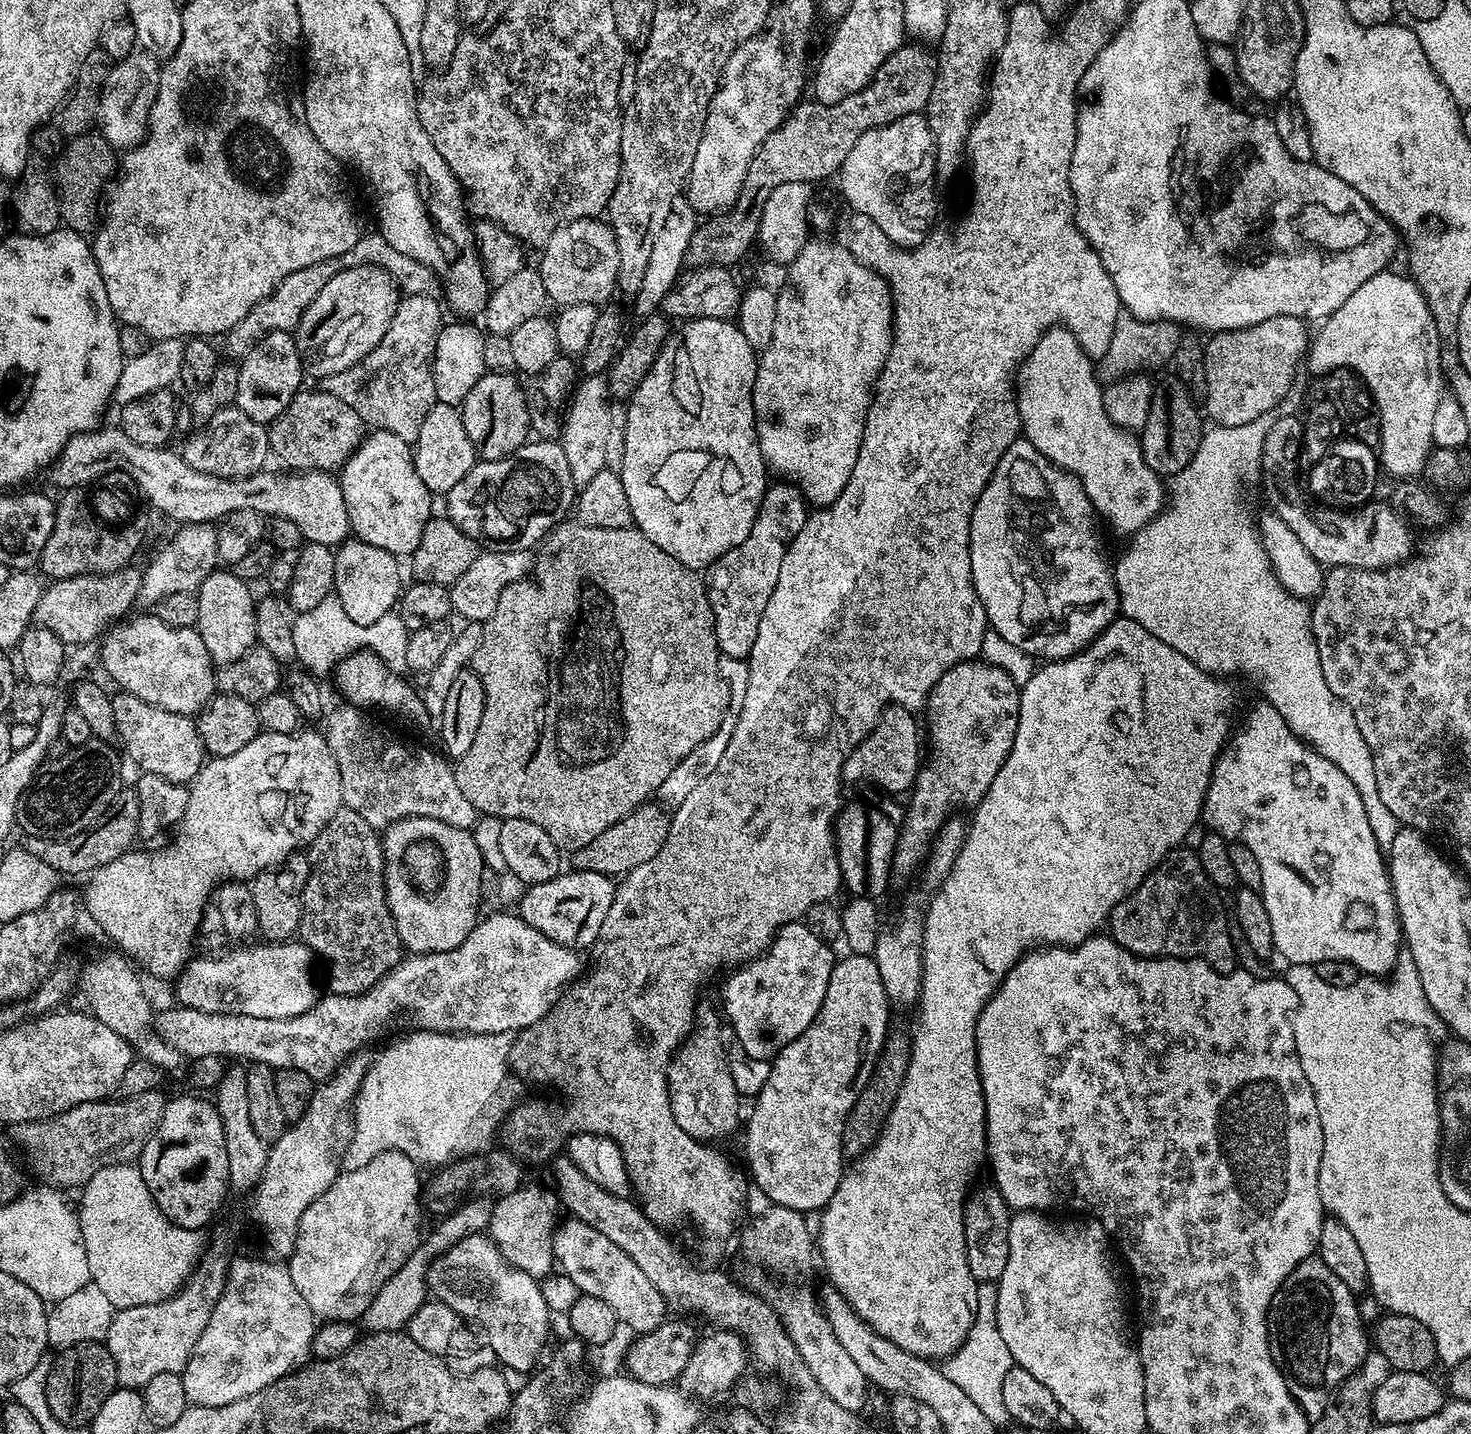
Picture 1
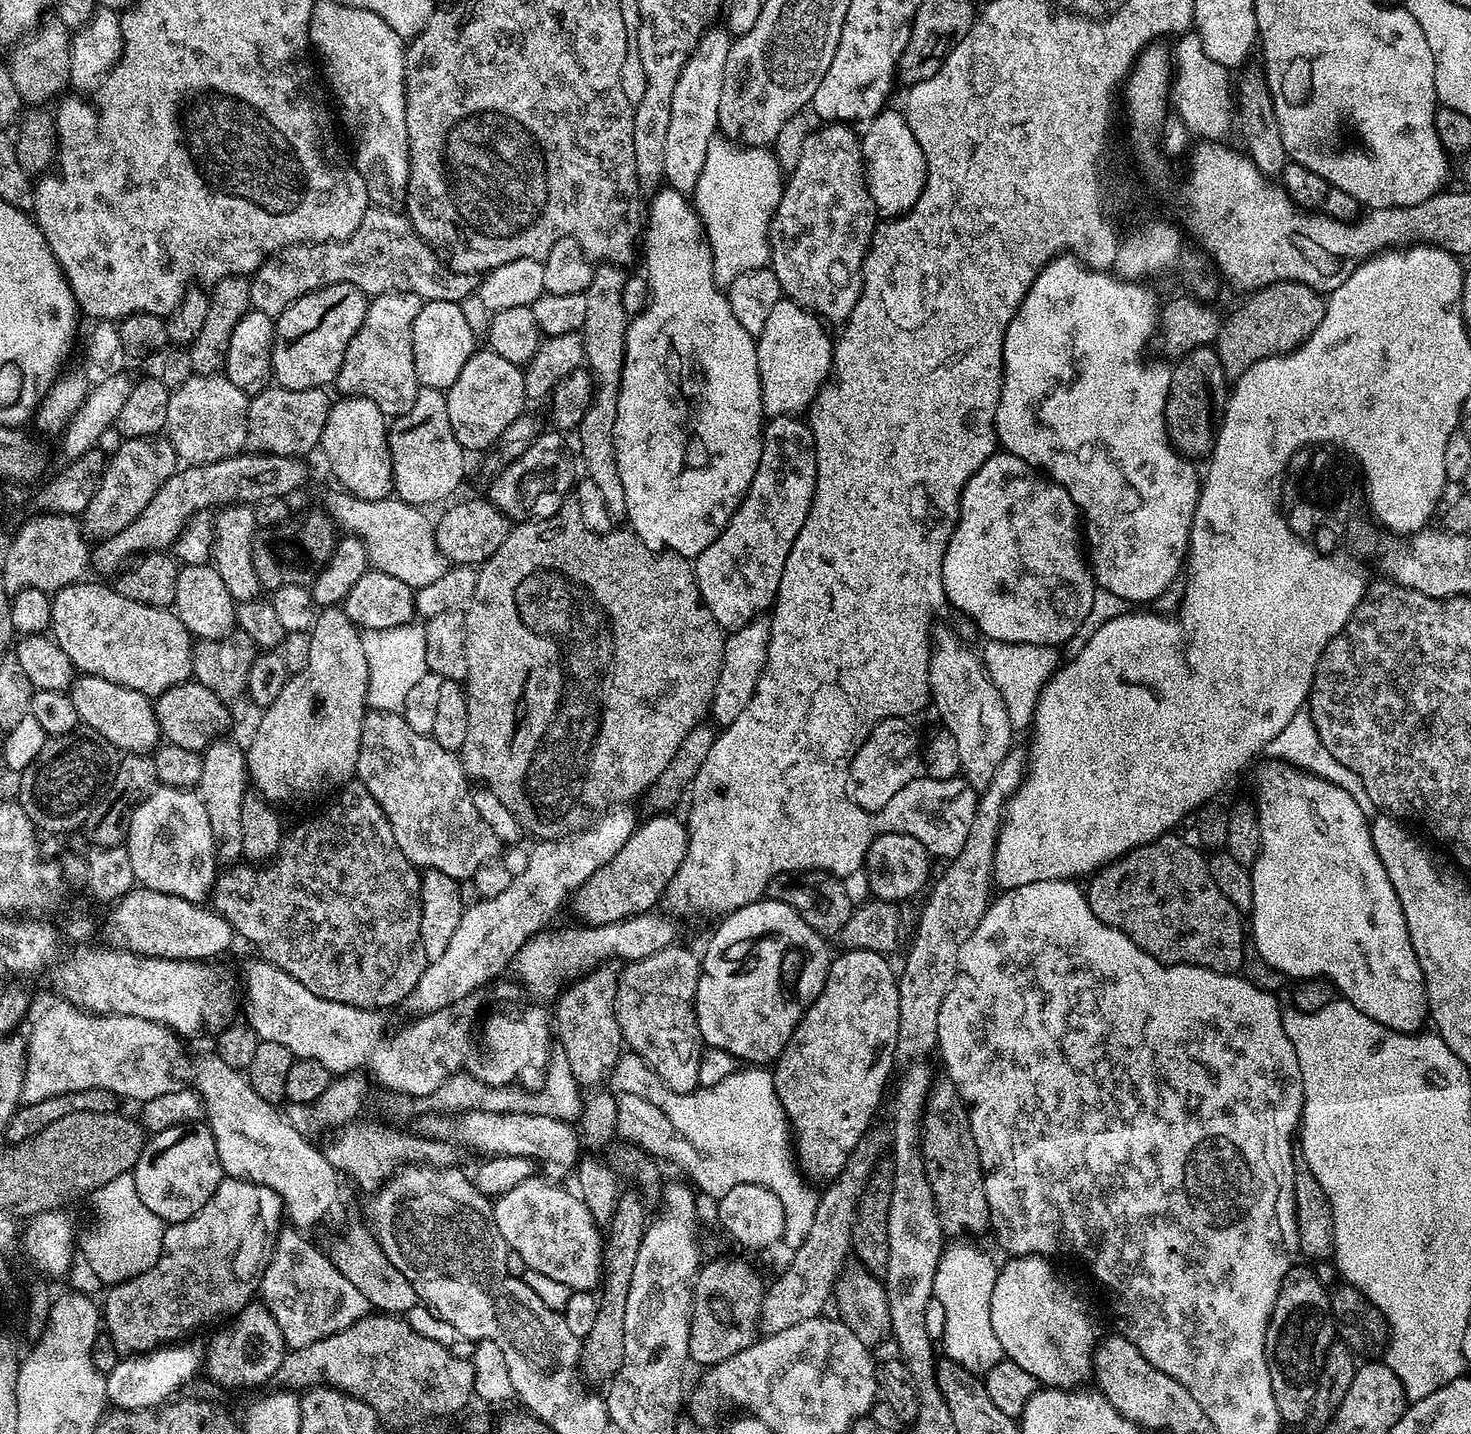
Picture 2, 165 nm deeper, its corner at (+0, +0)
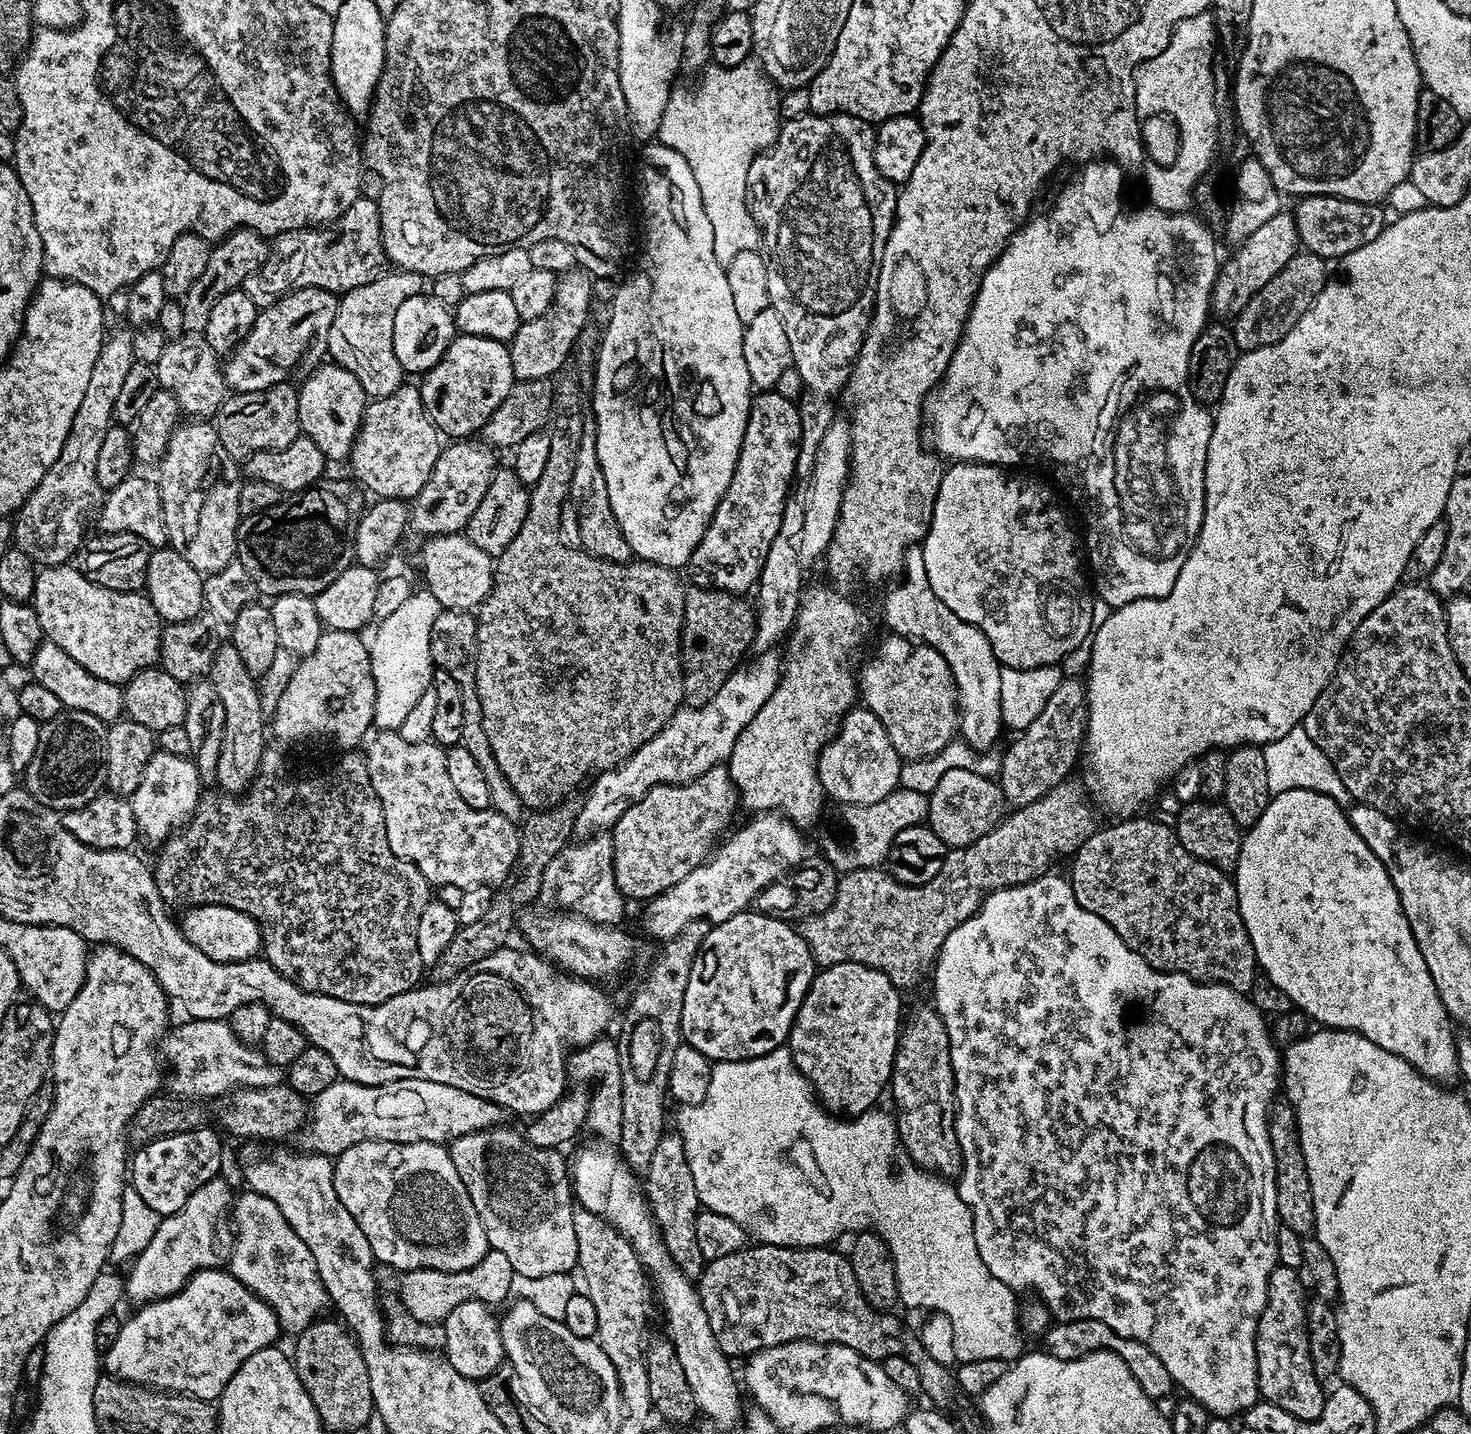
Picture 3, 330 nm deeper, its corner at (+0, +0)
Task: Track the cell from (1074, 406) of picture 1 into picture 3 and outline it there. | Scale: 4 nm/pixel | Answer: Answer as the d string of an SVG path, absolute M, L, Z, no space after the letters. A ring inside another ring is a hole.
M1097 158L1081 168L1084 169L1080 177L1070 181L1041 216L1033 215L1025 220L1024 225L1008 239L1000 257L986 270L948 368L924 401L922 420L926 425L927 439L928 436L932 439L931 447L945 461L1009 466L1029 460L1045 468L1056 479L1055 487L1060 487L1068 495L1069 502L1076 507L1084 523L1082 544L1086 549L1086 564L1095 595L1113 609L1135 600L1157 600L1170 594L1178 570L1182 570L1182 562L1186 562L1200 533L1206 454L1214 416L1205 405L1196 401L1190 390L1188 363L1194 342L1209 323L1218 259L1213 229L1200 216L1188 212L1163 212L1161 208L1151 206L1127 212L1124 209L1125 169L1111 158Z

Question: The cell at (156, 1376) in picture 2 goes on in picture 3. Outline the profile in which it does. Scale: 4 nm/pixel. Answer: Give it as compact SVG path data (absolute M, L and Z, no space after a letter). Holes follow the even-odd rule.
M223 1267L202 1269L189 1278L180 1292L150 1301L135 1311L129 1320L125 1319L121 1323L114 1346L103 1353L103 1371L118 1380L128 1380L131 1384L142 1384L161 1392L196 1396L199 1400L209 1402L223 1397L230 1378L234 1378L250 1354L273 1347L279 1341L276 1339L282 1336L280 1323L272 1307L242 1286L242 1282L238 1282L238 1278L234 1278Z

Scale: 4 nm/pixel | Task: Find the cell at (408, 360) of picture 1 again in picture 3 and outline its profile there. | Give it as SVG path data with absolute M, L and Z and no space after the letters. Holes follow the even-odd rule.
M388 270L374 282L366 282L366 286L352 288L339 297L334 326L330 326L328 356L331 363L350 370L358 378L365 397L394 394L405 383L404 367L394 354L394 318L406 298L421 295L425 288L425 277L417 272Z

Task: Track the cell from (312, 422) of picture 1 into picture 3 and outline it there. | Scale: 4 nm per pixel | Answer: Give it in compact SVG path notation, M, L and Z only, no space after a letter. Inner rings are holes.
M295 383L275 384L261 392L237 392L229 395L214 417L214 425L222 446L237 462L255 452L282 450L302 435L298 422L298 388Z

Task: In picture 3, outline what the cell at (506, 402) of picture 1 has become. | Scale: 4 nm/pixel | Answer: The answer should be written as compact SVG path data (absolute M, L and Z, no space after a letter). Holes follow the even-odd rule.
M463 334L450 342L446 354L421 380L418 387L426 414L445 437L452 436L448 438L475 437L516 383L505 341Z

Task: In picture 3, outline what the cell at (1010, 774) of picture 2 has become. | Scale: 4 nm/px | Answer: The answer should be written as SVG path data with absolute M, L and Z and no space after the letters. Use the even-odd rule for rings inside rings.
M1064 678L1038 718L1015 737L1017 740L1008 749L1003 749L998 783L1005 805L1013 809L1030 806L1030 802L1041 800L1050 789L1069 779L1073 775L1072 767L1075 764L1077 767L1081 759L1087 727L1085 681Z

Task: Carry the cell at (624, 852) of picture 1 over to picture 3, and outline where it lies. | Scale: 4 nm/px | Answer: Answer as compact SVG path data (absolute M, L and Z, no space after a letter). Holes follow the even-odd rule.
M689 587L684 594L684 629L680 635L680 665L684 671L684 704L689 708L701 708L706 706L706 702L710 702L710 698L714 698L714 694L718 690L722 690L722 686L726 682L726 678L737 668L741 667L742 661L745 659L744 651L753 647L756 639L756 609L751 603L744 601L743 595L735 592L719 592L713 588L697 588Z

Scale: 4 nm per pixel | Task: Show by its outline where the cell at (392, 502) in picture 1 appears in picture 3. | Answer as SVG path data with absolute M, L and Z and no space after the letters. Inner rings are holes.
M331 362L321 363L308 380L298 388L298 422L303 435L310 437L322 450L325 461L347 461L352 455L356 436L360 433L360 423L364 417L366 397L358 378L350 370L339 368Z

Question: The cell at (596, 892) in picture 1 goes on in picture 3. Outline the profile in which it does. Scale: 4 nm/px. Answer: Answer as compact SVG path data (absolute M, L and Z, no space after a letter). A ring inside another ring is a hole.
M724 766L706 770L706 774L685 784L654 786L642 799L634 802L634 806L630 806L626 814L622 814L622 818L618 818L618 822L610 830L614 846L614 878L618 882L620 893L629 901L647 902L674 886L674 882L682 882L686 874L709 859L714 845L725 835L724 827L731 822L736 808L738 809L736 783Z

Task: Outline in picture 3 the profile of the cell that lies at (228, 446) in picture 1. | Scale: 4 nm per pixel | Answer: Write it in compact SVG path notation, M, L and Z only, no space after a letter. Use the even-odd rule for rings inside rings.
M185 334L176 340L168 340L161 350L160 357L154 360L156 369L156 382L163 391L174 394L181 413L188 418L212 418L220 411L226 399L226 385L222 371L221 357L210 346L210 342L204 340L200 334Z

